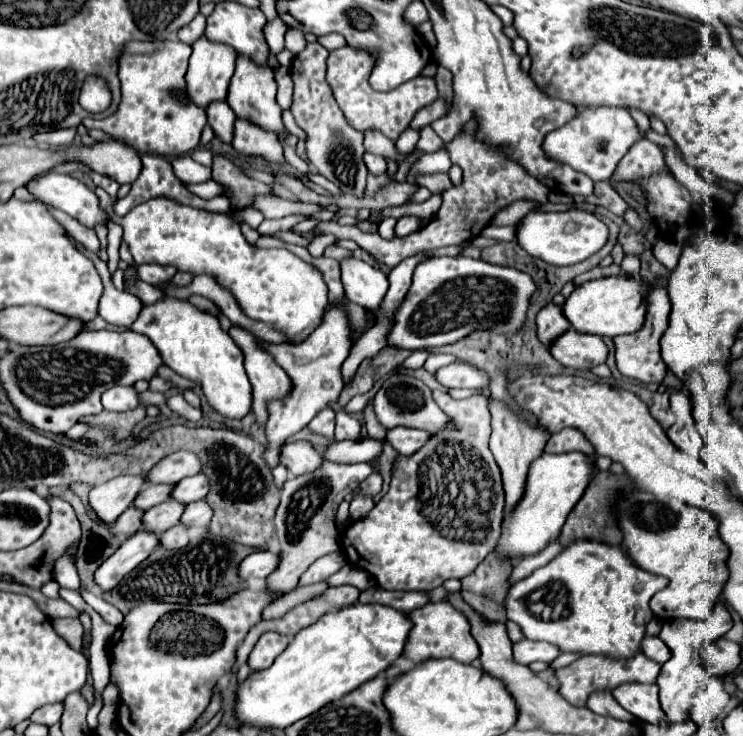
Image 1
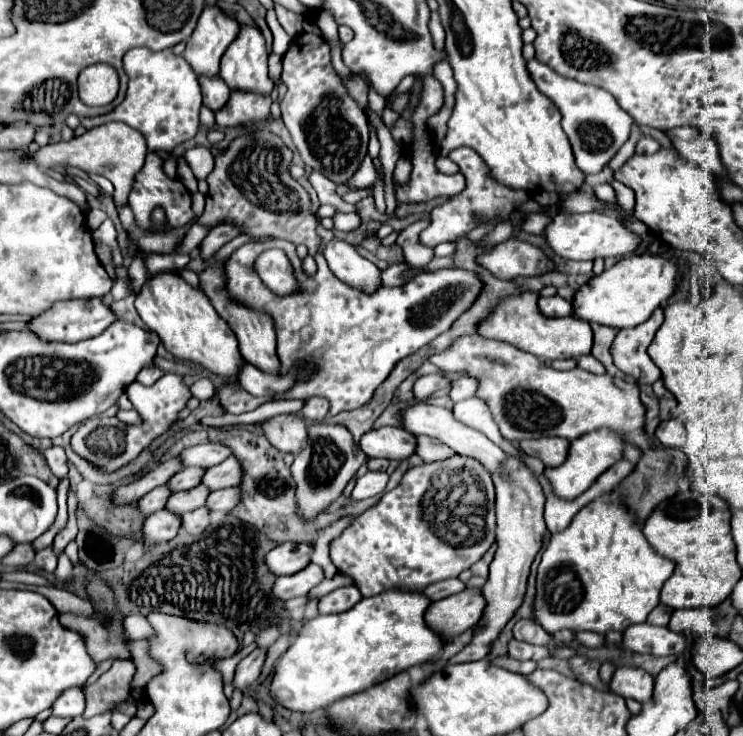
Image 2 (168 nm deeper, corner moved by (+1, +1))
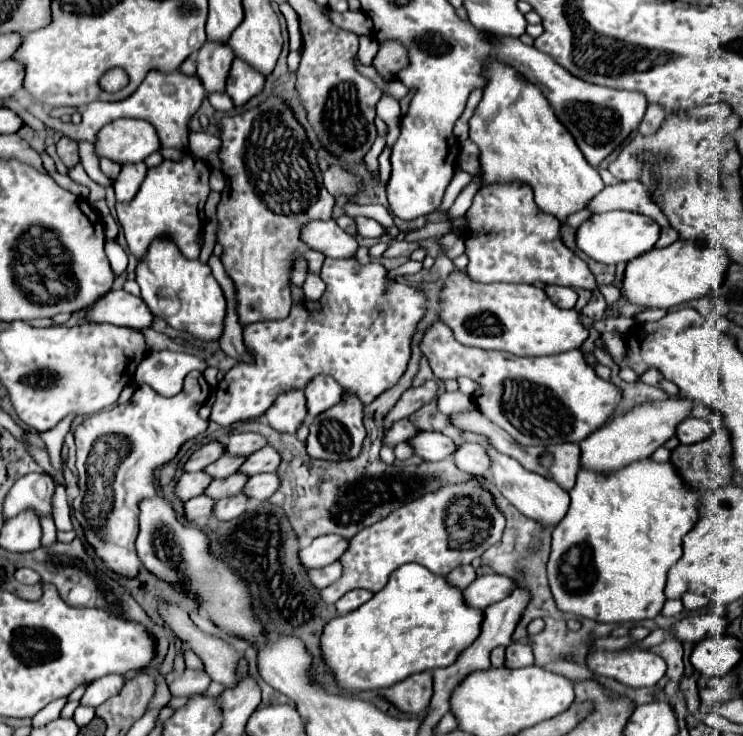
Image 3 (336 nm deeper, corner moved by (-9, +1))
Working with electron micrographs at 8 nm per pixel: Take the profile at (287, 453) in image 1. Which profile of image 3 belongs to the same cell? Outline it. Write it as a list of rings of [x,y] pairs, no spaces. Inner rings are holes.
[[[296,389],[296,391],[286,391],[284,395],[278,395],[276,403],[272,403],[272,407],[266,411],[266,419],[276,431],[296,433],[296,429],[306,419],[304,391]]]

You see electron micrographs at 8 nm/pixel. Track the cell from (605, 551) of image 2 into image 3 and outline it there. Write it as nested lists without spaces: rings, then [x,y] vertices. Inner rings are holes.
[[[648,457],[648,459],[640,459],[636,463],[628,463],[628,467],[622,467],[622,471],[612,471],[612,475],[596,475],[594,471],[580,467],[576,485],[570,491],[570,499],[572,499],[570,509],[568,509],[566,517],[552,531],[552,551],[550,551],[550,559],[548,559],[548,581],[550,581],[550,589],[552,589],[556,605],[566,613],[574,613],[578,617],[588,617],[588,619],[594,619],[600,623],[628,623],[628,621],[654,619],[662,611],[664,601],[666,601],[664,587],[666,587],[668,569],[682,557],[682,537],[696,523],[696,519],[700,519],[700,513],[696,511],[696,507],[700,507],[702,493],[704,491],[688,491],[688,487],[684,487],[684,483],[680,483],[680,475],[676,475],[676,467],[672,467],[672,461],[658,463]]]

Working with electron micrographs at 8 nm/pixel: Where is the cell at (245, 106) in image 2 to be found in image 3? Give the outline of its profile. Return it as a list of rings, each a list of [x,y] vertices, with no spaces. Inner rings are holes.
[[[234,59],[228,73],[226,93],[234,99],[234,105],[244,105],[248,99],[258,95],[264,87],[264,75],[254,67],[248,67],[242,59]]]

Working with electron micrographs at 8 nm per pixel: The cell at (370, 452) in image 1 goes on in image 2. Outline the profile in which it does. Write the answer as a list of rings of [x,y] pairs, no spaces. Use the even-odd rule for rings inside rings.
[[[380,427],[362,435],[358,447],[368,459],[384,457],[400,461],[414,453],[416,439],[402,427]]]

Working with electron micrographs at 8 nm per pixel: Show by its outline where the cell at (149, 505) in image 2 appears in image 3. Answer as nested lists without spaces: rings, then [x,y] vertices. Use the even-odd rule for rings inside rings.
[[[196,471],[196,473],[184,473],[176,485],[176,495],[182,501],[188,501],[200,493],[206,491],[206,487],[212,483],[212,475],[204,473],[204,471]]]

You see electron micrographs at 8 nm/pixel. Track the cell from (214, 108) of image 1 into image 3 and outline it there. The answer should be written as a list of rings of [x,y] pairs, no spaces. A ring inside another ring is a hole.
[[[206,43],[198,51],[196,75],[202,79],[208,93],[224,91],[232,61],[234,61],[234,55],[232,55],[232,47],[228,47],[228,43]]]

